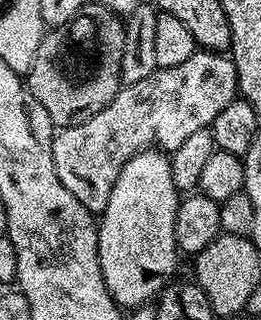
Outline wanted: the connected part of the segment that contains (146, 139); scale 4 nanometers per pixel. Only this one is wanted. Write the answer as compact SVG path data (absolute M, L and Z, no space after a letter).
M195 50L191 57L187 57L187 61L179 65L158 67L143 81L122 86L117 96L106 107L99 109L95 117L79 125L60 128L54 134L51 145L51 157L55 157L55 173L59 173L59 181L67 185L71 197L75 197L79 205L88 211L100 213L105 210L123 165L127 165L131 157L153 148L165 153L179 149L179 145L183 145L191 133L199 133L199 129L204 127L212 128L215 117L219 117L220 111L227 109L227 105L231 105L231 101L238 98L238 95L237 70L232 58L219 51Z

